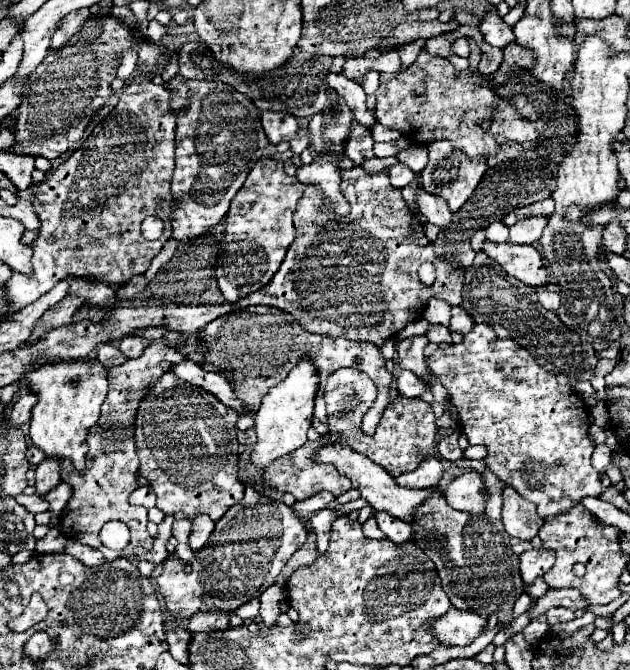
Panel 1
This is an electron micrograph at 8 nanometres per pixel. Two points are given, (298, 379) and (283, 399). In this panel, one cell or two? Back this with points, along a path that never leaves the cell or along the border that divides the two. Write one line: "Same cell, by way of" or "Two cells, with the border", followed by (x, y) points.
Same cell, by way of (291, 389)

